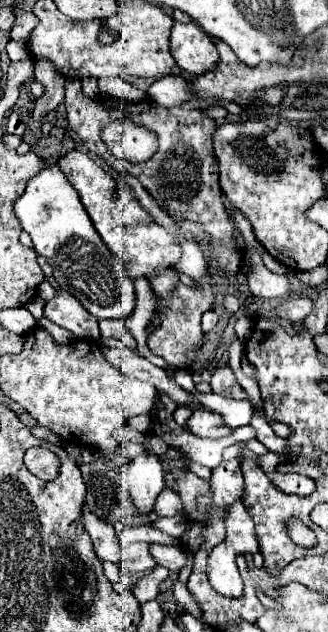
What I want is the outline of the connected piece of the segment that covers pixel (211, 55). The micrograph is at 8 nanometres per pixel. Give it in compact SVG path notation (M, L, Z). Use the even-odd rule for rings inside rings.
M194 22L174 24L170 34L170 52L176 64L194 76L210 72L218 64L218 50L212 38Z

